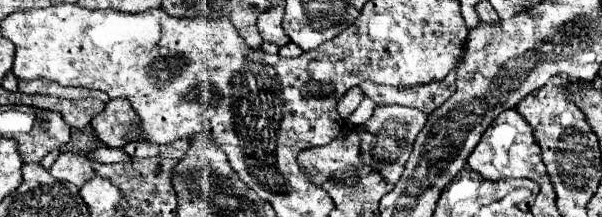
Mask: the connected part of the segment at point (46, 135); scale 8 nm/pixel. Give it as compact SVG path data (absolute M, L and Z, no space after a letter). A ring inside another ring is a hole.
M35 109L35 123L29 133L19 137L19 155L25 163L39 163L49 151L69 143L71 127L55 111Z

